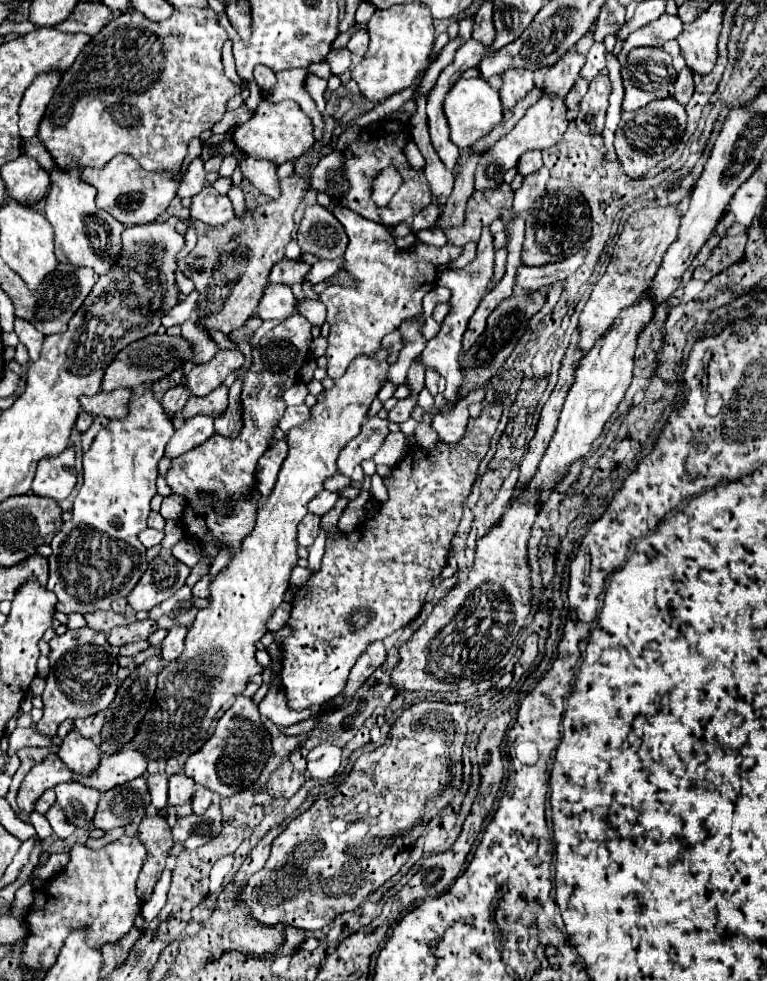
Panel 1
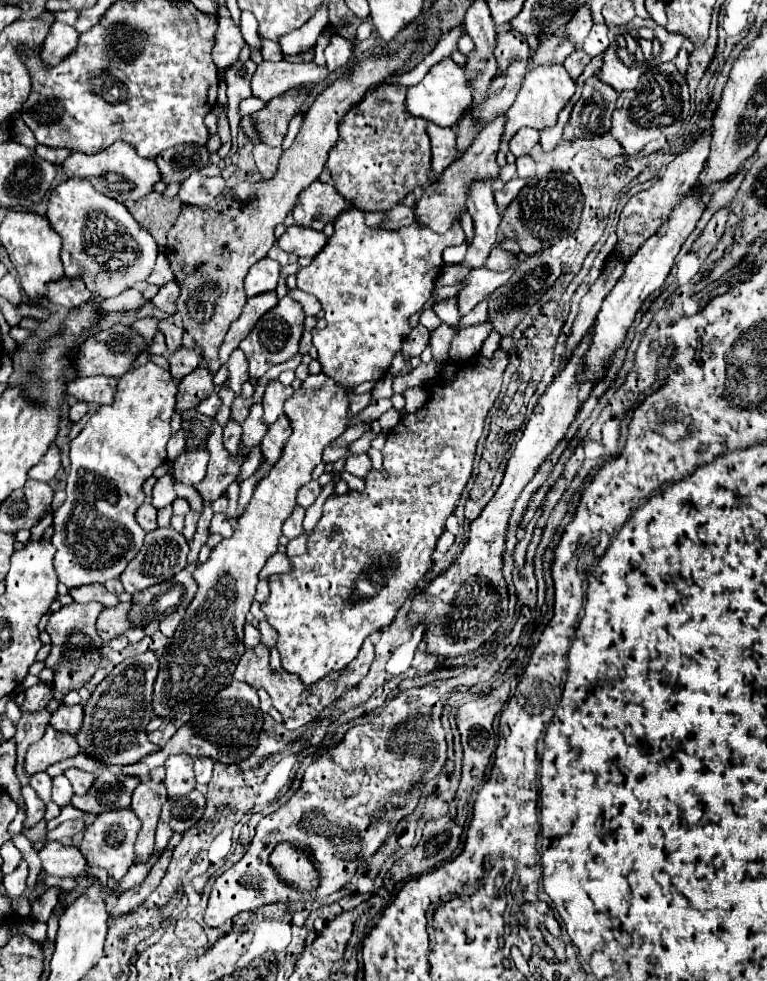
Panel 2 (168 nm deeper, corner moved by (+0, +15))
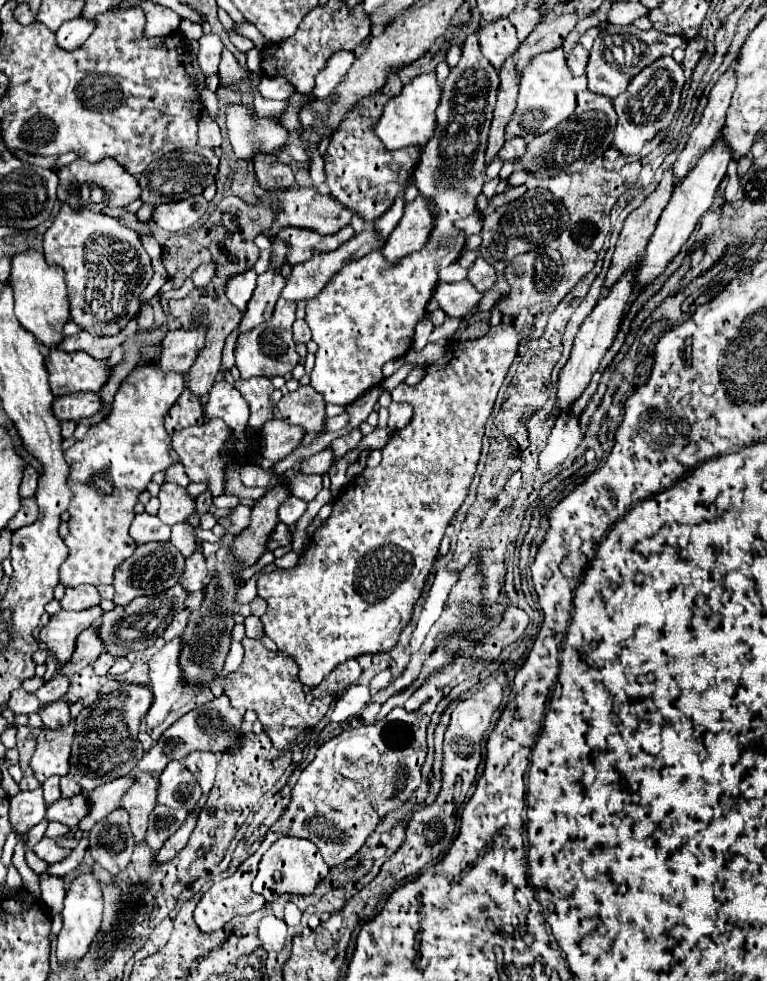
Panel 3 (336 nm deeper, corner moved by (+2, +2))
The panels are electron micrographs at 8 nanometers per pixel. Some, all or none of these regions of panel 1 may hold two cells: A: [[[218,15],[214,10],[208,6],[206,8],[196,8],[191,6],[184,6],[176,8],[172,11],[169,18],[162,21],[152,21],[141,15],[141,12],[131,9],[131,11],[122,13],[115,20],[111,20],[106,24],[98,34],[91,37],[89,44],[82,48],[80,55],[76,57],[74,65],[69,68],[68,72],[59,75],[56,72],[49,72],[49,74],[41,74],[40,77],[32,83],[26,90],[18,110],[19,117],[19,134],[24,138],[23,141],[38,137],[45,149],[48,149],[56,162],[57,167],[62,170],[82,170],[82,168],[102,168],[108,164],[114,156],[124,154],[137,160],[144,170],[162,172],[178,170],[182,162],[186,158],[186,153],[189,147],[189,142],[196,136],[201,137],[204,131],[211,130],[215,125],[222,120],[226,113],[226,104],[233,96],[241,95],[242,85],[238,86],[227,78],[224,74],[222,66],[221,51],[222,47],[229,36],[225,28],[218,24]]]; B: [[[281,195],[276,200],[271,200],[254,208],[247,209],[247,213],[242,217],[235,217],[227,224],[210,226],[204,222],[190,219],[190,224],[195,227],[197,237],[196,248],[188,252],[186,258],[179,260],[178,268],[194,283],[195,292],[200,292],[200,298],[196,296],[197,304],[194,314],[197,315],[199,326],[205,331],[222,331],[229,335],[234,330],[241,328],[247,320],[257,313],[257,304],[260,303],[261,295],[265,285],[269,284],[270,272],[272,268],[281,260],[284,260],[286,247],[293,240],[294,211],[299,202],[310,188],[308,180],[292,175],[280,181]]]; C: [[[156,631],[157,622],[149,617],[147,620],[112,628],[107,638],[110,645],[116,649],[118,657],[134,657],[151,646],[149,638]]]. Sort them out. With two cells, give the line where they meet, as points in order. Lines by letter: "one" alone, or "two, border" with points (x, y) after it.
A: two, border (61, 75), (39, 121), (39, 128), (36, 131), (37, 136)
B: one
C: two, border (148, 640), (129, 641), (116, 649)

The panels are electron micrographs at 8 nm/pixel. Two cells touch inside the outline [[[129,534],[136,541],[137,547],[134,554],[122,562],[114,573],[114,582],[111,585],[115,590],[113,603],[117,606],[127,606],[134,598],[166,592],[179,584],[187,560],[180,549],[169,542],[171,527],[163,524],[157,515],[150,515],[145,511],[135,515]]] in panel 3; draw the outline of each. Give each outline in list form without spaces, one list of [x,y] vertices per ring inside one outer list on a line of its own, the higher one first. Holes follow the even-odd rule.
[[[144,511],[135,515],[129,534],[136,541],[136,545],[167,542],[170,541],[171,527],[163,524],[157,515],[150,515]]]
[[[169,541],[137,545],[134,554],[122,562],[114,573],[114,582],[111,584],[115,590],[113,603],[117,606],[127,606],[131,600],[139,596],[153,596],[166,592],[179,584],[186,560],[180,549]]]

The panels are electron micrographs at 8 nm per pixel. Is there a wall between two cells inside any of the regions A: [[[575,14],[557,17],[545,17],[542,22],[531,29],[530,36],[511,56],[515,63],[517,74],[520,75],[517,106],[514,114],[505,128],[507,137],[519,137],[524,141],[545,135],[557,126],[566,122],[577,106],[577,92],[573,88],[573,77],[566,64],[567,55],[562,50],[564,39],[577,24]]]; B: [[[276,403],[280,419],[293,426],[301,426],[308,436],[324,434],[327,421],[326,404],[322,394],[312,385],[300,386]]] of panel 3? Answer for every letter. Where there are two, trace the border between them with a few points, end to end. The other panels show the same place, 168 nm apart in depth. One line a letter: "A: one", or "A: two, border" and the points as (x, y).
A: two, border (560, 47), (537, 54), (520, 75)
B: one

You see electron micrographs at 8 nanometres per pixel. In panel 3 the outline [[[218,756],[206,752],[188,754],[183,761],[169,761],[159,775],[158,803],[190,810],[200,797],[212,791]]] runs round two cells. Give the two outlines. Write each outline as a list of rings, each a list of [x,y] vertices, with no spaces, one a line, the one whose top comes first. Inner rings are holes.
[[[200,751],[190,753],[187,758],[183,759],[184,765],[196,777],[199,789],[201,789],[203,795],[212,791],[216,778],[218,759],[218,756],[215,754]]]
[[[173,760],[169,761],[167,766],[164,767],[164,771],[159,775],[159,787],[158,787],[158,803],[173,809],[179,809],[179,807],[185,810],[190,810],[202,797],[201,789],[199,789],[198,781],[194,774],[191,774],[188,767],[184,765],[184,761]]]

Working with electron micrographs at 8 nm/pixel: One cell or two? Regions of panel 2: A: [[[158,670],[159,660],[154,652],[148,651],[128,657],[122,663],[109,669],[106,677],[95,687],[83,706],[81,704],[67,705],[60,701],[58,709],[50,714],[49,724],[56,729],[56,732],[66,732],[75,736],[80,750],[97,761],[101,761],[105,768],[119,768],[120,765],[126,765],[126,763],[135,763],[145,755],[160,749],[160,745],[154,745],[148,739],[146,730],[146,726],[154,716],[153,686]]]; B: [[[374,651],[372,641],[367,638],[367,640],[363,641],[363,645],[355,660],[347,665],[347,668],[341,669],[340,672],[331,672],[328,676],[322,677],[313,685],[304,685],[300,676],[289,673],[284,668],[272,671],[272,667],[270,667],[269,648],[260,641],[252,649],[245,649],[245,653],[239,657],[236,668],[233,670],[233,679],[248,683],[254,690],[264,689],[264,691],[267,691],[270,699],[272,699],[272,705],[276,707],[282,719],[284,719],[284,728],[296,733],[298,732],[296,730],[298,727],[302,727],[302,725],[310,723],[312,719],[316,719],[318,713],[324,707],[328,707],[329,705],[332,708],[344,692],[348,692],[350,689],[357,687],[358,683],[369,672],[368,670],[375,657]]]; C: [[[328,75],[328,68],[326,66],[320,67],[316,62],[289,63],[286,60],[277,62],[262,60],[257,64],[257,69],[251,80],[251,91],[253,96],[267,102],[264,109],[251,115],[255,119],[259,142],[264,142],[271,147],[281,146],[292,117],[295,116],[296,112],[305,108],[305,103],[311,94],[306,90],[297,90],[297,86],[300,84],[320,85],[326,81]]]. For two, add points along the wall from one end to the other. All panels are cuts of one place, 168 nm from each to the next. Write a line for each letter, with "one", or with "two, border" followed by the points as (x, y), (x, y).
A: two, border (83, 706), (83, 717), (75, 736)
B: one
C: two, border (296, 88), (293, 87), (266, 101)

